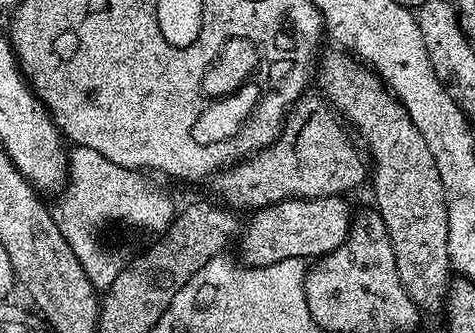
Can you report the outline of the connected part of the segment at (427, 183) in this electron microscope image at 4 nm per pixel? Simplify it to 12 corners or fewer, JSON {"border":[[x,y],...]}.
{"border":[[351,53],[319,93],[370,159],[402,288],[441,313],[454,269],[438,164],[406,108]]}

